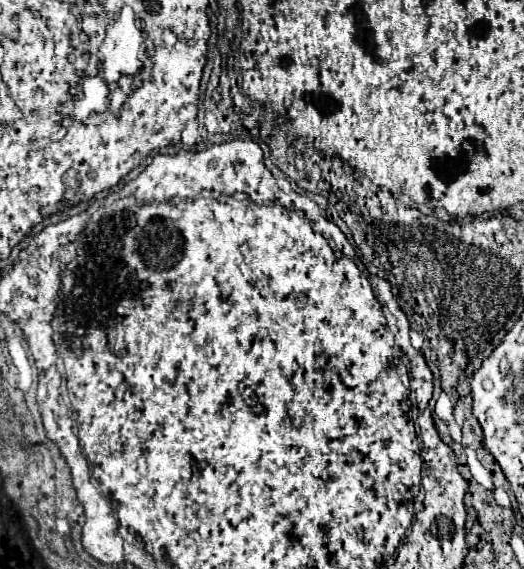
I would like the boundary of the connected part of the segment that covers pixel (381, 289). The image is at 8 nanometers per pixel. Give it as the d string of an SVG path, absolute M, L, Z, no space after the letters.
M371 276L371 284L373 284L373 288L375 288L375 294L381 298L381 302L387 302L387 306L389 306L389 304L397 304L395 296L391 294L391 286L389 286L387 280L381 280L381 278Z

